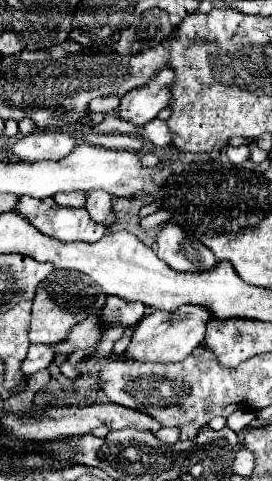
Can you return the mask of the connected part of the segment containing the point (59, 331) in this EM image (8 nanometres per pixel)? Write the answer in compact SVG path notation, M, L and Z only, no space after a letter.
M54 270L40 286L32 306L32 324L30 324L30 342L32 344L60 344L66 340L70 328L88 318L98 316L104 308L106 294L98 284L94 284L86 274L74 270Z

